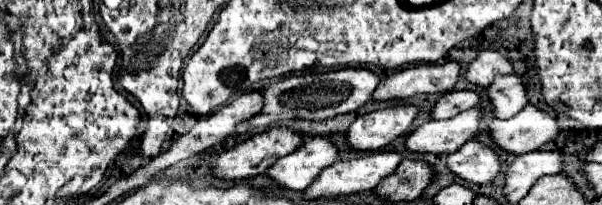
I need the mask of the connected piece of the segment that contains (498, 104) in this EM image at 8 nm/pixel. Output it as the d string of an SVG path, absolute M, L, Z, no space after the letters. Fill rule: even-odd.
M512 73L494 77L494 83L488 87L488 99L492 105L492 113L498 119L510 119L528 103L522 79Z

